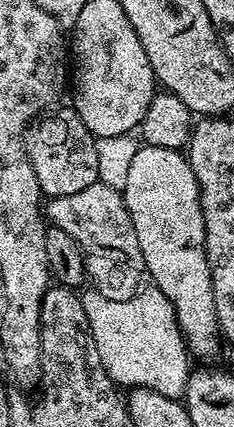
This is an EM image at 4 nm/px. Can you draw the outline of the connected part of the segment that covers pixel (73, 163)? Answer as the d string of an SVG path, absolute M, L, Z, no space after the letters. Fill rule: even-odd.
M68 108L53 118L48 117L41 117L24 136L26 156L34 168L34 176L38 176L41 195L57 198L90 188L90 184L98 180L96 138L88 131L86 124L82 124L75 109Z

